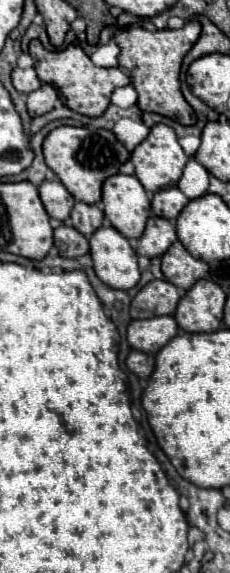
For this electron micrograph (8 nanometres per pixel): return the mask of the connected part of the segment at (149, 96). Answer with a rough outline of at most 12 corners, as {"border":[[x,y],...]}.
{"border":[[200,23],[114,33],[142,111],[196,123],[180,65]]}

